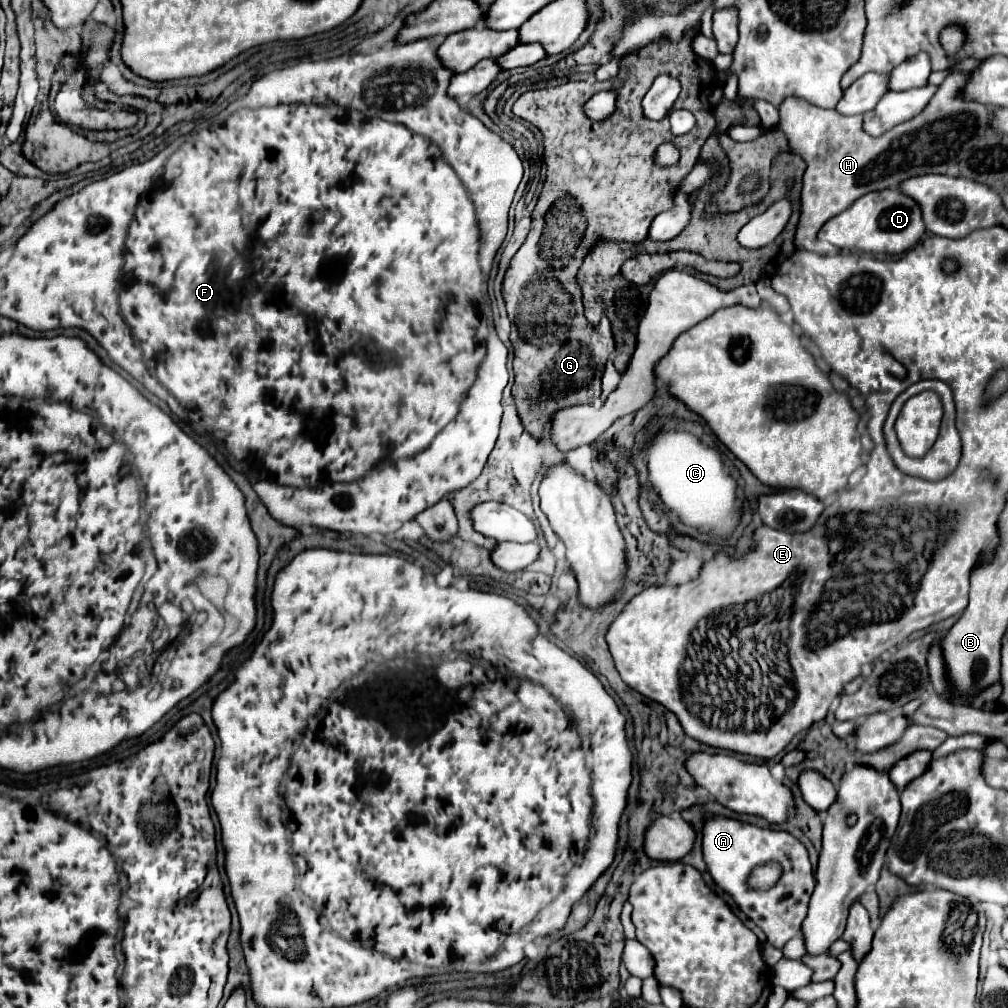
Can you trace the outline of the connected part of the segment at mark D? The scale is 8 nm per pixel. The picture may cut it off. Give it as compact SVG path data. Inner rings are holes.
M885 189L881 193L867 193L859 197L849 209L841 211L817 233L821 241L829 241L839 249L859 249L863 253L887 253L899 255L913 247L925 231L919 205L897 189Z

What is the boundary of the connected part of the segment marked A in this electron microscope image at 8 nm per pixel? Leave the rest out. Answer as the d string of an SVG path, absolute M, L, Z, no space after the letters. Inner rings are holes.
M705 815L701 847L707 871L711 873L717 887L721 887L735 899L739 909L767 935L767 943L781 949L789 939L801 933L801 921L807 915L807 905L815 887L815 877L809 861L809 851L797 837L793 837L789 831L741 823L723 815ZM765 861L781 863L783 877L769 891L749 891L745 879L749 877L755 865Z

